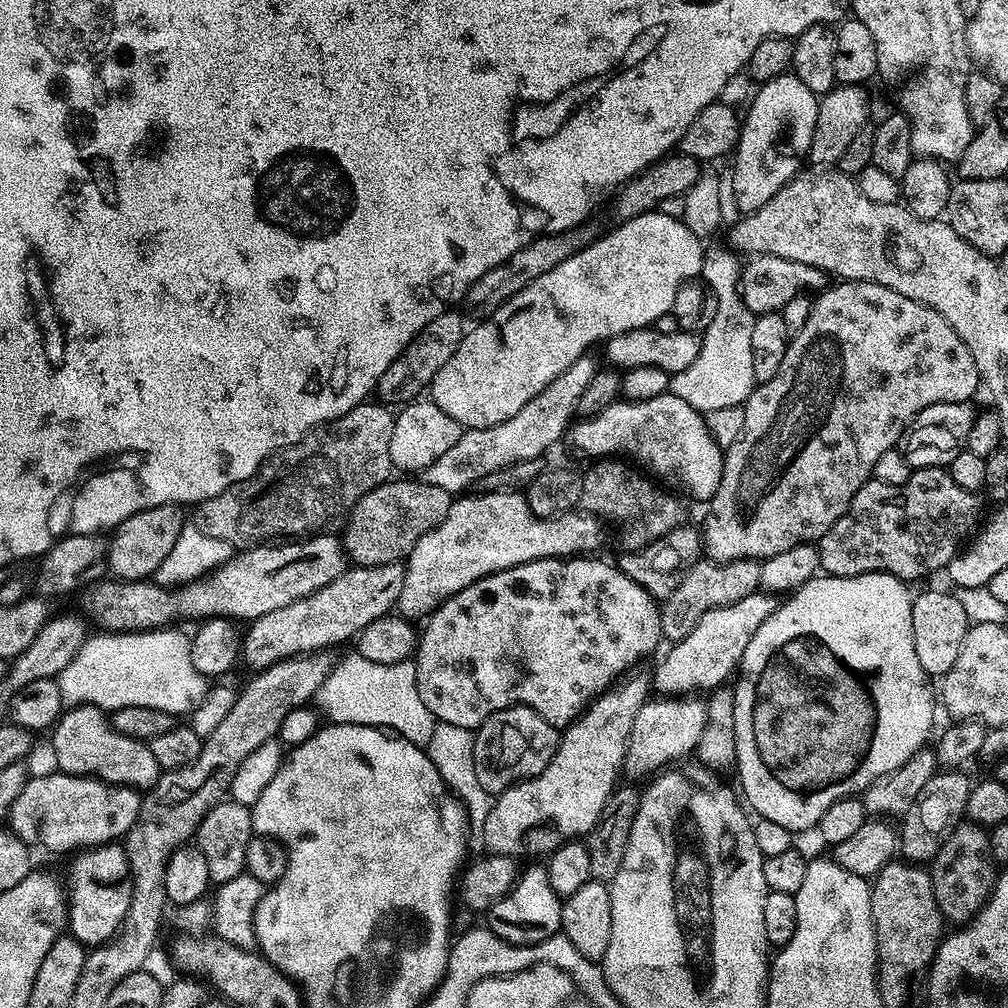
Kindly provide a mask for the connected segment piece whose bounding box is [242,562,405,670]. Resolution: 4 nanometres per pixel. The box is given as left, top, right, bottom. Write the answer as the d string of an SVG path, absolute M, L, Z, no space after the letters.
M400 562L369 568L352 566L322 590L290 606L282 606L282 610L262 614L247 625L248 633L242 636L243 661L245 659L252 670L259 670L291 656L331 649L331 644L344 644L351 636L352 639L359 637L370 622L389 615L399 605L404 567Z

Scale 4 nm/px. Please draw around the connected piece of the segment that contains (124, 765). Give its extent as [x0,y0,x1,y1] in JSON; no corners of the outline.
[51,704,162,790]

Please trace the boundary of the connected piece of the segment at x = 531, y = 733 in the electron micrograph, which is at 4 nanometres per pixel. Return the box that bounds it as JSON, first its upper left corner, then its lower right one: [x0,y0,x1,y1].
[474,706,561,794]

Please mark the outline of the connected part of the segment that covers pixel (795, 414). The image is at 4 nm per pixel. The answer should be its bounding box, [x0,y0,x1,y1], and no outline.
[702,280,982,562]

